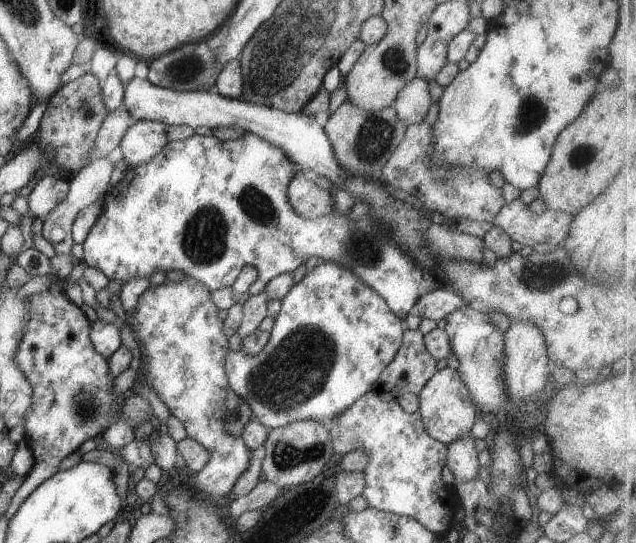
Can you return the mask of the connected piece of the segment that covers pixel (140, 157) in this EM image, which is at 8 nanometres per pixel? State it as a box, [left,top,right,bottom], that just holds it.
[120,120,168,169]

